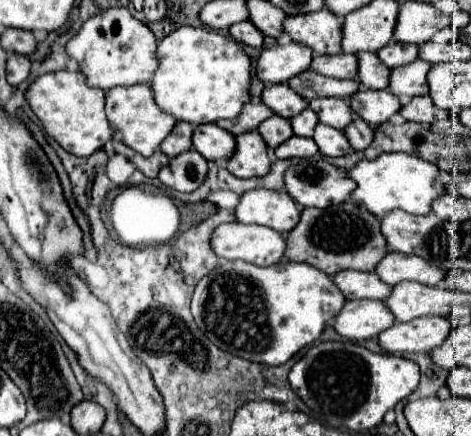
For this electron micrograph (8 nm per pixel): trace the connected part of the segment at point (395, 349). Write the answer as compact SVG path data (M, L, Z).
M421 316L405 324L393 324L379 334L379 346L387 354L407 354L407 352L429 352L431 348L443 344L451 332L449 320L443 316Z

